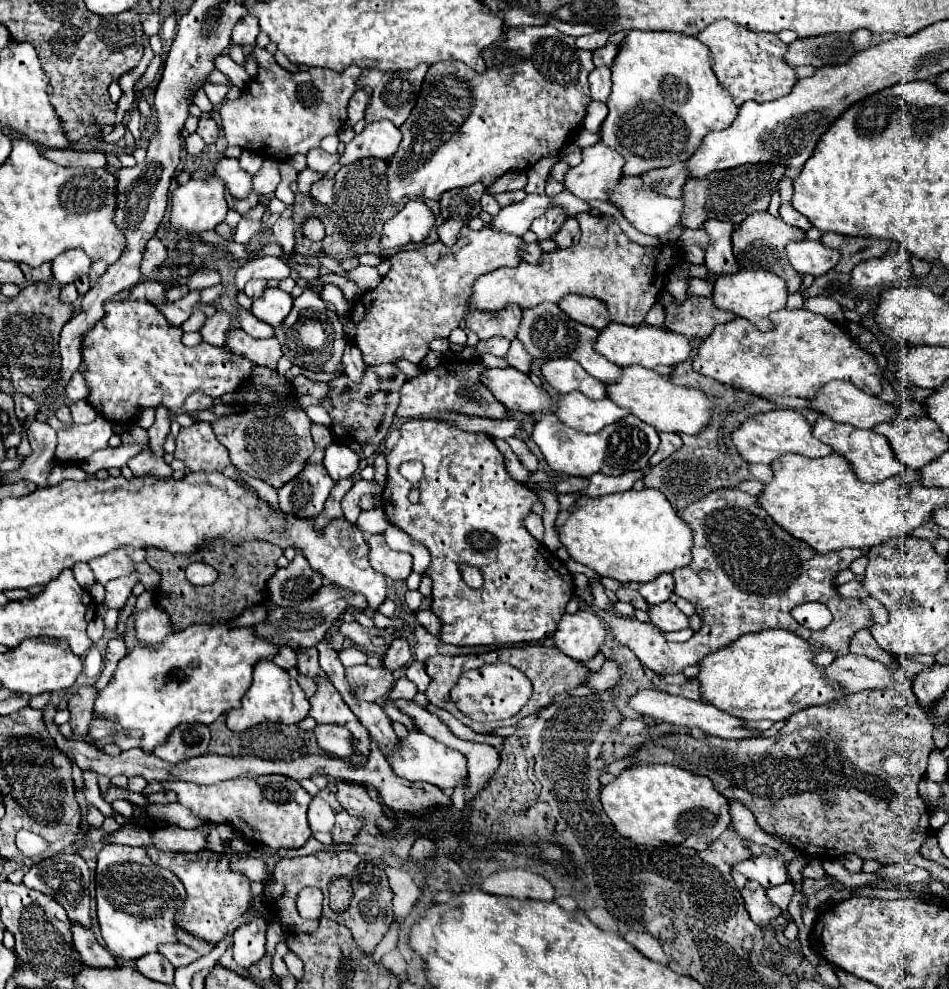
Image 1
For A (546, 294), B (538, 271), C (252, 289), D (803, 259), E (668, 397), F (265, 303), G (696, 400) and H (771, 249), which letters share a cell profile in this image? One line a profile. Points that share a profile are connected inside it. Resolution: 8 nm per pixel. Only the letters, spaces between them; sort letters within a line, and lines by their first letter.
A B
C
D
E G
F
H

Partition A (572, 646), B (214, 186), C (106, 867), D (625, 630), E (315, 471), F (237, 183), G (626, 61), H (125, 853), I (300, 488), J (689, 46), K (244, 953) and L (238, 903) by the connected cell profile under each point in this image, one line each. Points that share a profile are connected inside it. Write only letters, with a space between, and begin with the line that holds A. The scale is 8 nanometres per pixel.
A
B
C H
D
E I
F
G J
K
L

